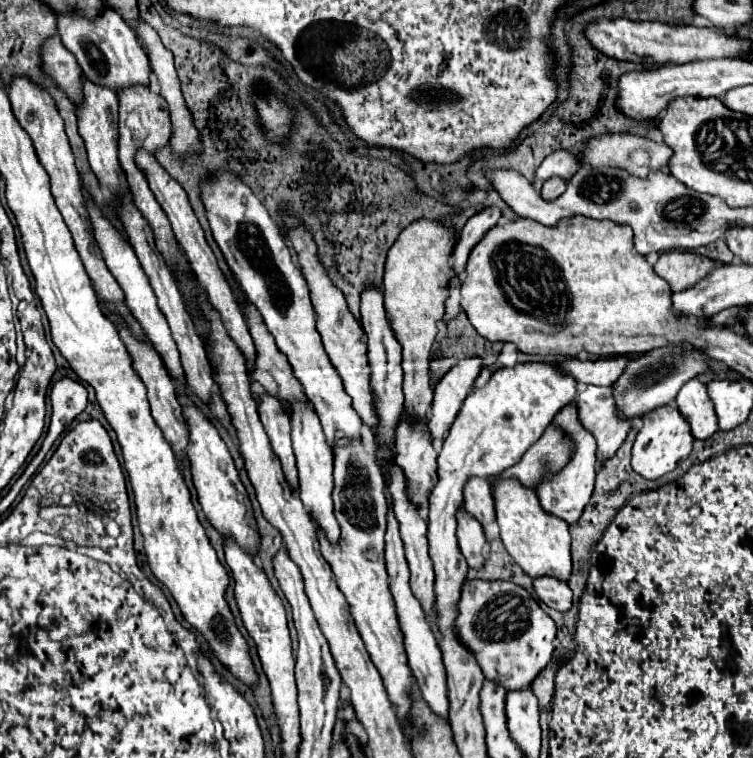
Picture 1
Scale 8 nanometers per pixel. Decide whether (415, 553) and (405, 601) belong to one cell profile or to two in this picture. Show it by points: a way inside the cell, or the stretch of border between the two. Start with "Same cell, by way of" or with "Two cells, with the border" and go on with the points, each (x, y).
Two cells, with the border (400, 531), (406, 561), (411, 573), (410, 587), (416, 599), (420, 601), (427, 619)

